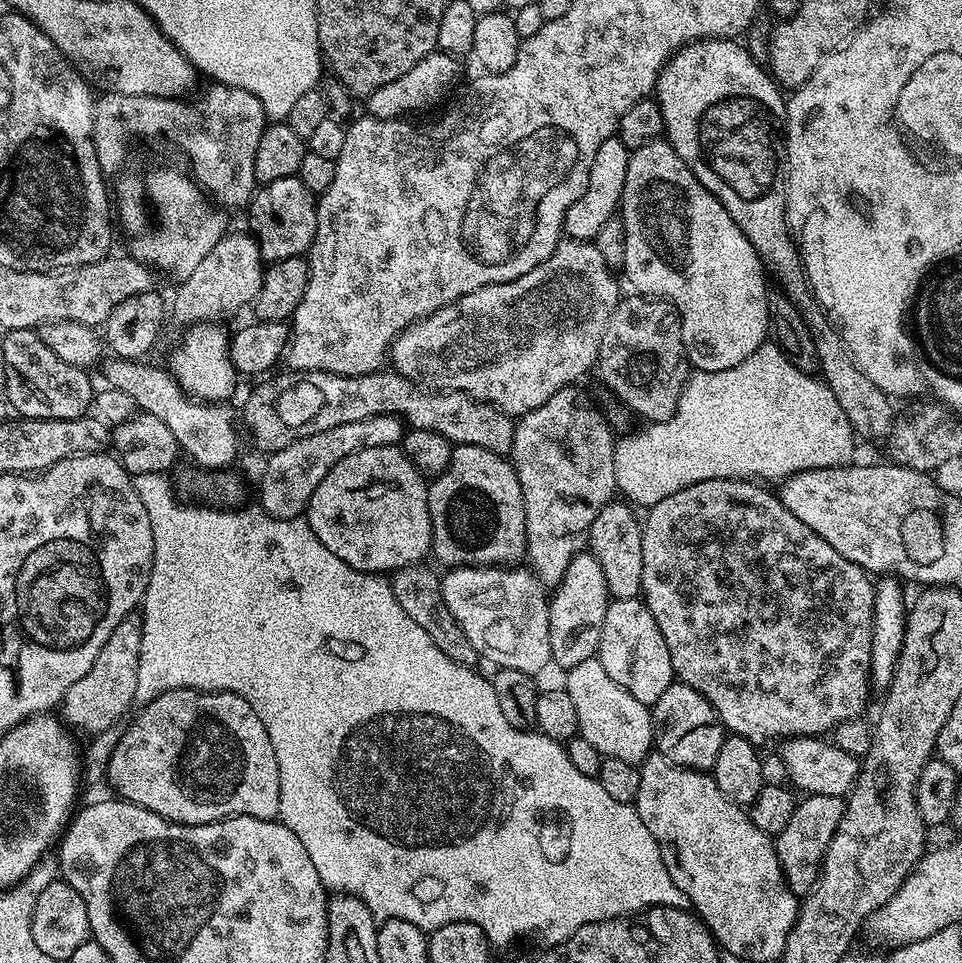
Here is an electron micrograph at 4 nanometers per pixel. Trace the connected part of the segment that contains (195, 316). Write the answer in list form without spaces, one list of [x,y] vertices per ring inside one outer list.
[[[229,231],[198,262],[194,274],[190,278],[179,281],[176,293],[170,296],[170,320],[183,326],[193,324],[207,324],[220,322],[223,316],[236,312],[255,301],[258,290],[262,286],[264,277],[265,261],[260,259],[260,251],[256,245],[256,239],[247,231]]]

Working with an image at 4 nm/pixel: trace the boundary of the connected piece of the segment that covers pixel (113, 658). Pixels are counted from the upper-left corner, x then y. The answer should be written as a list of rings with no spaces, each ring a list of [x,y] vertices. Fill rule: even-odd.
[[[136,614],[118,622],[118,626],[114,626],[114,634],[106,638],[106,646],[98,650],[94,666],[90,666],[90,670],[86,670],[86,674],[82,674],[82,678],[78,678],[70,690],[66,690],[62,701],[63,719],[73,729],[85,728],[88,734],[104,732],[117,723],[115,720],[119,716],[129,715],[128,707],[133,707],[138,690],[138,658],[142,650],[140,622],[141,617]]]

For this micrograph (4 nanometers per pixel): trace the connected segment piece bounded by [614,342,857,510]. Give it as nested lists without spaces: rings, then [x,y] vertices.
[[[765,342],[746,362],[738,362],[730,370],[693,371],[684,384],[674,414],[665,424],[649,423],[641,432],[619,437],[614,450],[614,478],[625,501],[641,504],[641,509],[647,510],[662,502],[669,492],[703,480],[783,482],[796,472],[839,468],[853,459],[855,443],[852,427],[830,386],[819,375],[798,370],[775,342]]]

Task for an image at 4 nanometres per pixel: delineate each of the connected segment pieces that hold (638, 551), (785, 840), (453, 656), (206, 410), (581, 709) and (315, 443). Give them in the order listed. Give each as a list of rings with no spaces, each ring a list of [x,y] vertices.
[[[628,502],[602,506],[598,518],[594,518],[594,526],[588,531],[587,551],[592,553],[598,566],[602,566],[612,600],[635,600],[642,592],[642,520],[632,511],[633,505]]]
[[[814,793],[805,795],[803,799],[797,803],[786,828],[774,836],[778,862],[784,871],[784,881],[788,883],[788,889],[798,898],[803,897],[816,883],[816,879],[812,877],[812,864],[820,867],[824,851],[828,849],[838,830],[838,822],[842,822],[846,803],[844,796],[830,794]]]
[[[424,562],[411,564],[391,573],[390,583],[394,598],[398,598],[398,606],[402,606],[402,610],[406,610],[406,614],[410,614],[410,618],[414,618],[414,622],[418,622],[418,626],[422,626],[426,634],[430,634],[430,642],[434,642],[434,646],[438,646],[438,650],[442,650],[446,658],[450,658],[456,664],[475,665],[478,657],[474,646],[470,646],[466,634],[462,634],[462,626],[454,622],[454,614],[450,614],[442,598],[441,577],[438,572],[436,576],[435,570],[427,568],[426,565]]]
[[[109,355],[103,361],[103,383],[109,388],[117,388],[133,399],[135,407],[140,412],[150,414],[154,418],[166,422],[170,434],[178,442],[181,453],[189,456],[196,464],[201,464],[204,470],[224,470],[236,456],[240,448],[240,440],[236,437],[238,416],[228,409],[224,402],[205,402],[194,400],[178,386],[167,367],[151,368],[148,362],[139,360],[124,360],[120,356]]]
[[[599,658],[578,662],[578,666],[567,669],[566,676],[566,687],[578,714],[579,736],[591,742],[603,757],[622,758],[622,762],[637,766],[643,764],[654,748],[649,705],[638,702],[634,694],[622,690],[622,686],[606,674],[606,666],[602,666]]]
[[[387,415],[364,418],[358,422],[347,422],[321,432],[312,430],[301,434],[284,449],[278,449],[267,457],[268,465],[260,476],[259,507],[269,516],[279,520],[297,519],[307,509],[308,499],[318,490],[318,482],[330,474],[330,470],[342,458],[358,454],[358,450],[378,446],[399,445],[406,428],[399,416]]]

